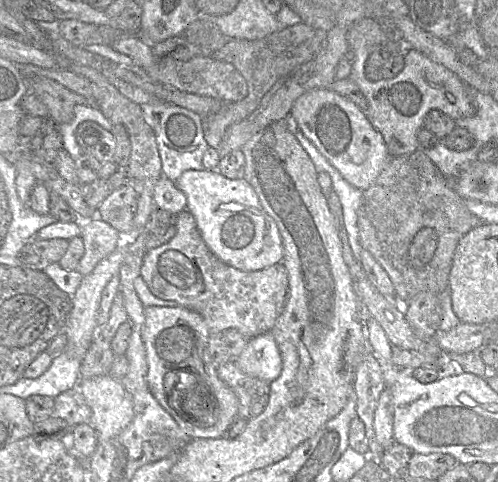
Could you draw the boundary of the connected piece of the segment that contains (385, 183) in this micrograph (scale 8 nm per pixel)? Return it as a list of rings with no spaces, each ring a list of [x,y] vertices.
[[[422,149],[390,157],[373,184],[362,192],[357,209],[360,244],[388,274],[403,304],[419,293],[440,294],[448,288],[459,241],[481,224]]]

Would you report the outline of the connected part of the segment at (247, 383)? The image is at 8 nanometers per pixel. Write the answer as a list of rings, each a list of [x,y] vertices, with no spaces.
[[[233,359],[219,365],[217,375],[237,395],[241,417],[249,421],[264,411],[269,400],[269,382],[245,374]]]

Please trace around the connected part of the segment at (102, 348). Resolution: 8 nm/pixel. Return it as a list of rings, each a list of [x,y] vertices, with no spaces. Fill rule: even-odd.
[[[96,335],[80,366],[80,379],[108,374],[114,359],[110,343]]]

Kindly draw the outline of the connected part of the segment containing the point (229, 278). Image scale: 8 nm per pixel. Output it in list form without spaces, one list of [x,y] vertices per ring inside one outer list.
[[[187,210],[177,215],[176,234],[168,242],[149,250],[143,258],[140,276],[157,298],[175,301],[179,306],[198,313],[210,333],[235,329],[251,339],[270,332],[288,298],[288,275],[282,262],[257,271],[240,271],[217,258],[203,241],[193,215]]]

